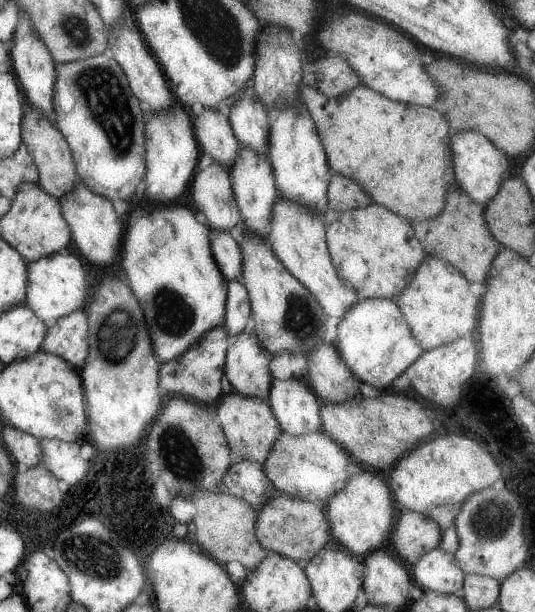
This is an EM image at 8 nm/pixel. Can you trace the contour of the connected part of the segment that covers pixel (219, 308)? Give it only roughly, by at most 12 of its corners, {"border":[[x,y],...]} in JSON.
{"border":[[134,211],[120,265],[160,364],[226,315],[209,227]]}

